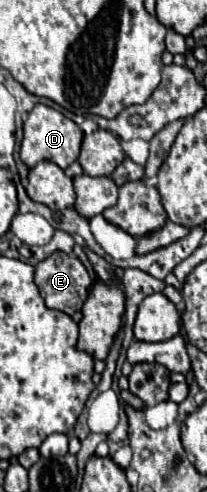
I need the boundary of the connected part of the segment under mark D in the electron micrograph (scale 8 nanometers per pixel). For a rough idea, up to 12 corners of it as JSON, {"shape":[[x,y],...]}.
{"shape":[[38,103],[24,121],[28,167],[78,159],[82,129]]}

